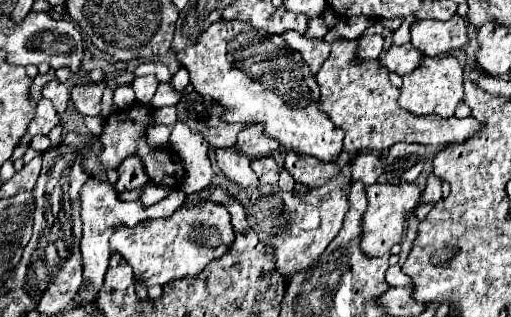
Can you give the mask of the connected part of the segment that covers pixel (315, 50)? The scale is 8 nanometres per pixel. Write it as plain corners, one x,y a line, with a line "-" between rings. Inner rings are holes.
283,31
281,37
293,47
297,49
303,59
311,65
311,71
317,71
323,65
323,59
327,59
329,55
329,43
321,41
321,39
305,39
303,35
299,35
297,31

